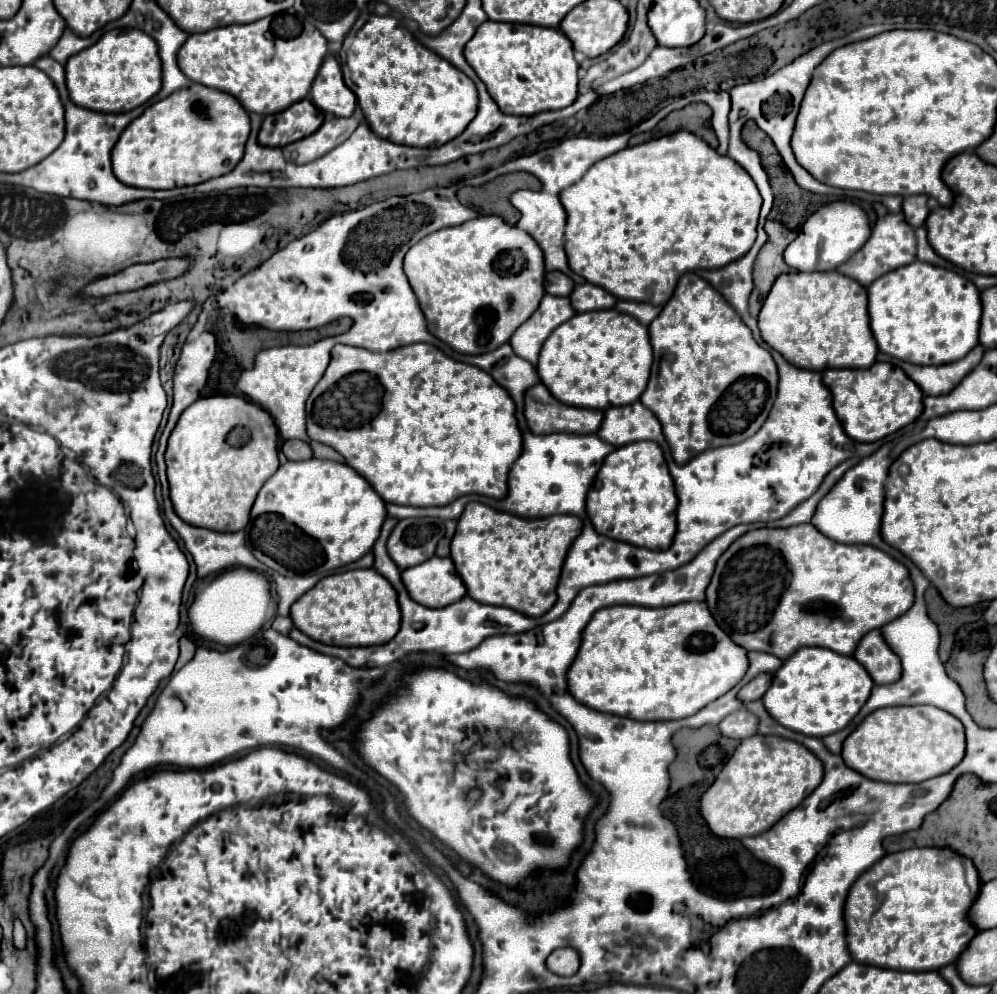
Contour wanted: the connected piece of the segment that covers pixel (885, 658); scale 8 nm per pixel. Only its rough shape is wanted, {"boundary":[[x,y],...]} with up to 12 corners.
{"boundary":[[881,629],[859,641],[853,657],[875,685],[901,677],[901,659]]}

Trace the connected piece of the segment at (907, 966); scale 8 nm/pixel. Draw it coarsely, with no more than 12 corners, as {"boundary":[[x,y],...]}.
{"boundary":[[885,855],[845,901],[853,961],[955,963],[977,927],[969,857]]}

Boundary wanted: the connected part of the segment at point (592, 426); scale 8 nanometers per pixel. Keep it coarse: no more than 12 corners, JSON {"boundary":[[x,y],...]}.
{"boundary":[[539,383],[525,393],[533,433],[597,433],[603,411],[565,405]]}

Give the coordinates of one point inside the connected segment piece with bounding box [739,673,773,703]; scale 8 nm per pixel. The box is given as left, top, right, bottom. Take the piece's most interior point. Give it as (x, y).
(756, 689)

